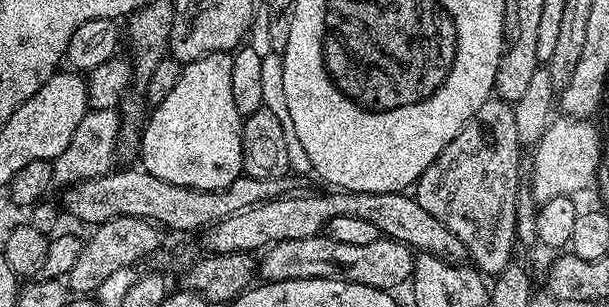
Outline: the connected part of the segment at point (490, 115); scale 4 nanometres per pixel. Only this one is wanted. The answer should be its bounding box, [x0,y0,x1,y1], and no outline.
[414,98,522,274]

